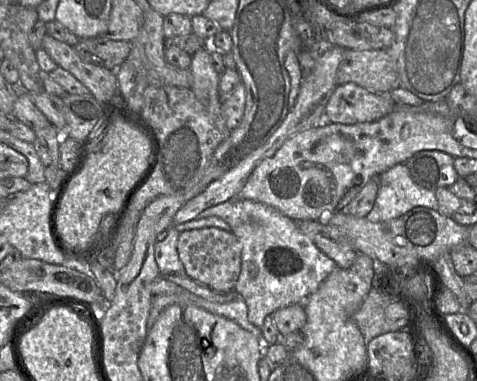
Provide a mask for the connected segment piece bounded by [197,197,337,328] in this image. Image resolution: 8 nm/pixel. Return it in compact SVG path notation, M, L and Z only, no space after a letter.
M234 197L202 211L197 219L216 216L231 227L241 243L241 271L234 291L242 297L248 309L248 320L261 328L268 315L292 304L304 303L323 281L336 269L336 263L324 254L306 235L299 231L296 221L261 202Z

